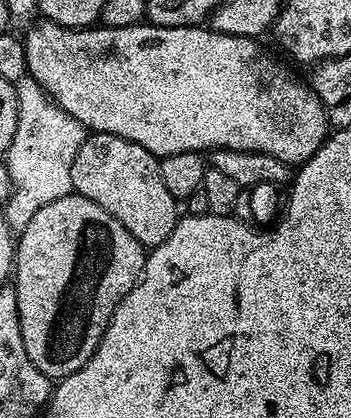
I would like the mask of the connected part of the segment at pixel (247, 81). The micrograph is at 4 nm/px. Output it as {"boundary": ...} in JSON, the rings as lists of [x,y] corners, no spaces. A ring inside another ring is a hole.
{"boundary":[[[40,19],[40,22],[28,34],[23,34],[22,40],[26,51],[28,76],[35,78],[52,96],[53,101],[57,101],[70,115],[74,115],[74,119],[82,122],[85,130],[130,139],[134,143],[138,143],[138,147],[146,147],[146,151],[150,151],[158,159],[166,155],[178,155],[182,151],[195,153],[213,149],[233,149],[234,151],[274,155],[274,159],[282,159],[282,163],[299,167],[305,161],[309,161],[314,155],[314,151],[318,151],[318,147],[322,147],[322,143],[330,136],[328,112],[320,96],[312,90],[311,84],[307,80],[299,81],[282,62],[275,61],[260,46],[259,40],[250,37],[226,35],[211,27],[162,27],[151,23],[141,23],[134,27],[118,27],[117,29],[103,27],[68,29],[65,25]]]}

